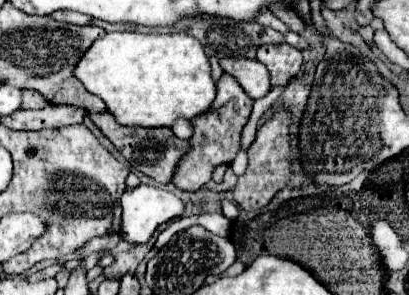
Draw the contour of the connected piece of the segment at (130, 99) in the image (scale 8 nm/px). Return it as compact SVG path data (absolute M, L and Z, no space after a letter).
M107 33L87 49L73 69L73 75L89 93L105 101L107 111L117 123L127 127L171 127L179 117L193 119L207 111L215 99L215 81L211 79L211 65L203 45L185 33Z

